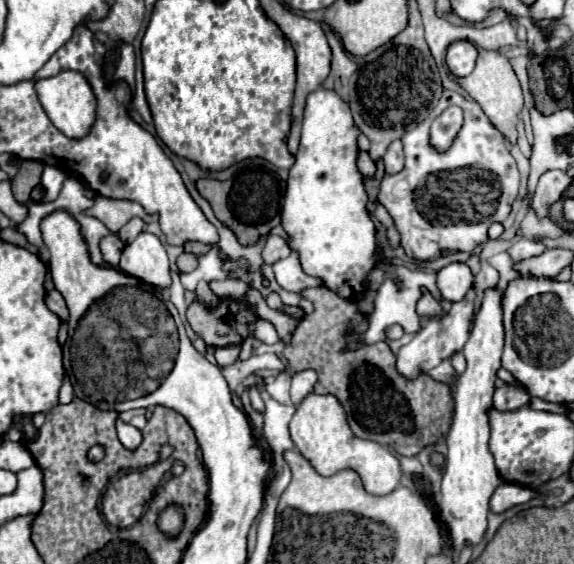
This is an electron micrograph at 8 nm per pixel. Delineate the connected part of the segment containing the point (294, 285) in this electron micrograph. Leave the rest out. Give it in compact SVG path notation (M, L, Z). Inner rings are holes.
M292 251L286 259L280 259L272 265L274 269L274 275L276 275L276 281L286 289L286 291L294 291L294 293L300 293L308 287L320 287L324 285L322 279L318 277L310 277L302 271L300 267L300 257L296 251Z

